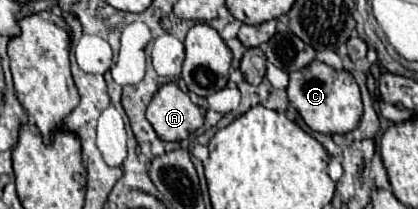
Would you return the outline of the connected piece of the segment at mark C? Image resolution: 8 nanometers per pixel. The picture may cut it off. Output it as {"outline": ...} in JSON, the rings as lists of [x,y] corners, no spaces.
{"outline":[[[312,61],[308,67],[290,73],[290,83],[286,87],[290,105],[302,115],[304,123],[318,133],[334,135],[352,131],[363,115],[363,103],[358,83],[348,71],[338,71],[322,61]]]}

